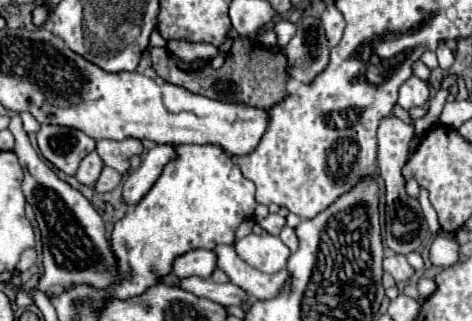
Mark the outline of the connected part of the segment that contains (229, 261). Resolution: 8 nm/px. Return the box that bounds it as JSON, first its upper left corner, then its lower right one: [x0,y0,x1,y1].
[212,244,288,300]

